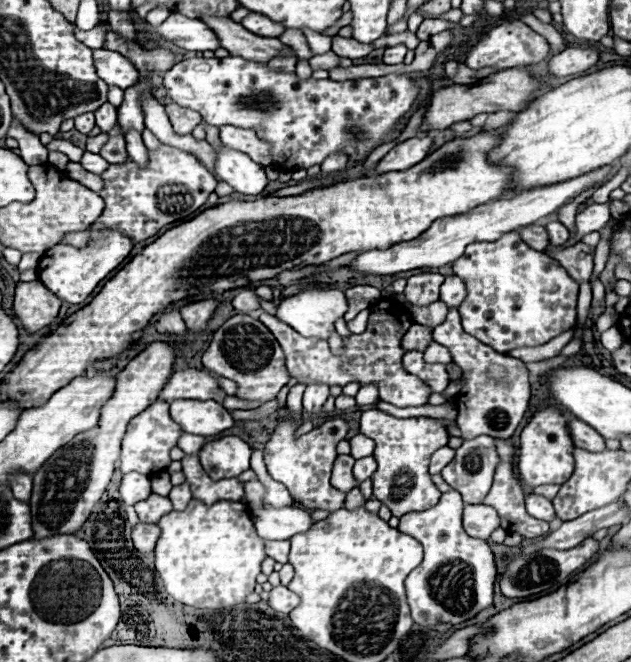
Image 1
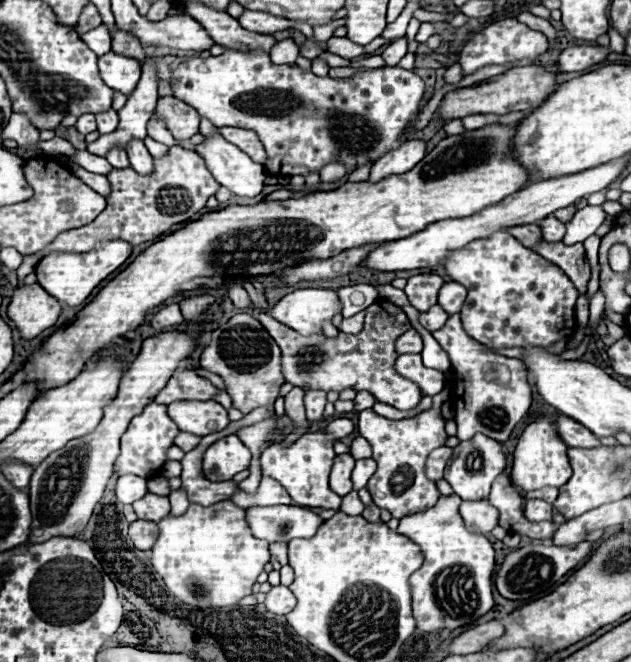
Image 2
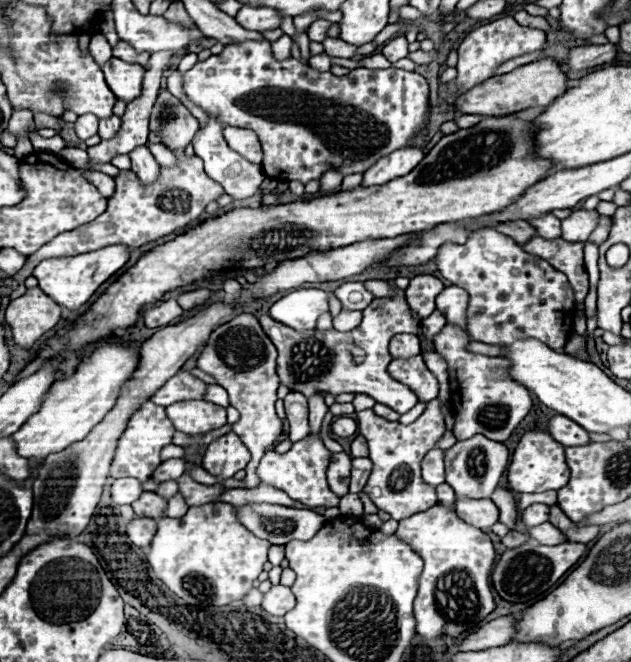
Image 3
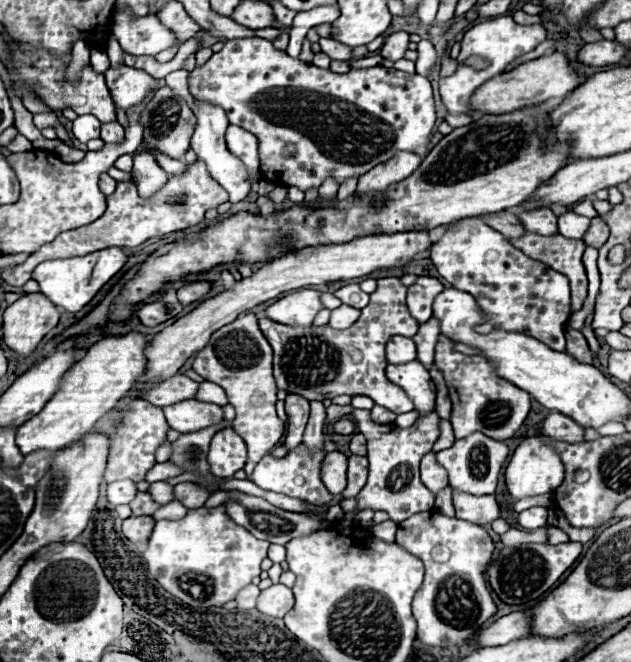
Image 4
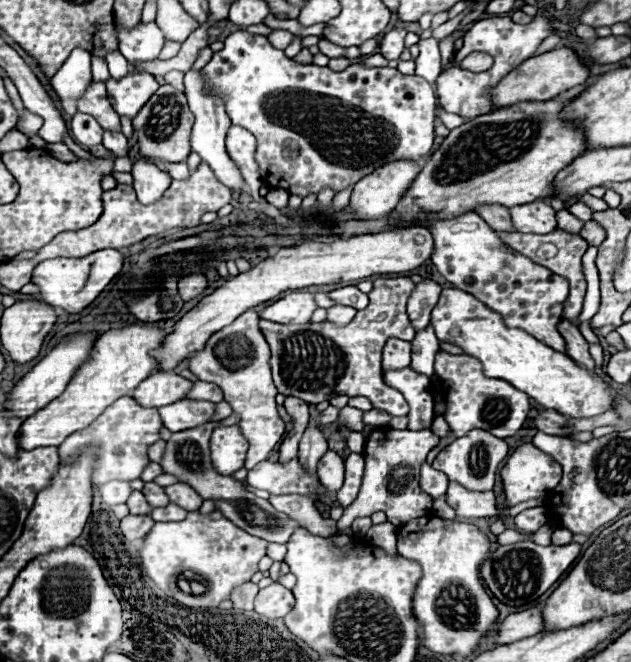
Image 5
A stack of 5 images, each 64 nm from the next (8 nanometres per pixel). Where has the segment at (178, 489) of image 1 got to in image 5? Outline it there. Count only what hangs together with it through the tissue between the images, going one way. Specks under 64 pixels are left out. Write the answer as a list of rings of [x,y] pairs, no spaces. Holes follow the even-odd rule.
[[[168,504],[164,508],[156,508],[154,512],[150,512],[154,522],[180,522],[186,518],[186,514],[188,514],[186,510],[174,506],[174,504]]]

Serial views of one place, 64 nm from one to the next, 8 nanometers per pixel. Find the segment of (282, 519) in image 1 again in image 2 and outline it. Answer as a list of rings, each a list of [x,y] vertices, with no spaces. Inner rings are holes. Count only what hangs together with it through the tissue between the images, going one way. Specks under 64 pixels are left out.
[[[252,506],[246,510],[246,522],[256,538],[290,542],[294,538],[314,536],[324,520],[300,506]]]

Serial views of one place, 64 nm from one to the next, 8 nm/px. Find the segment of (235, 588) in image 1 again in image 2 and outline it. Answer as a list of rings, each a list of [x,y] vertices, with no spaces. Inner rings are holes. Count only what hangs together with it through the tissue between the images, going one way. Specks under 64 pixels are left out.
[[[224,500],[210,508],[202,508],[200,504],[190,504],[184,516],[166,516],[158,522],[160,534],[152,548],[152,566],[166,582],[172,596],[180,598],[184,604],[198,606],[198,608],[222,608],[238,604],[244,596],[252,594],[252,586],[262,572],[264,564],[270,560],[268,542],[254,538],[246,520],[244,508]]]

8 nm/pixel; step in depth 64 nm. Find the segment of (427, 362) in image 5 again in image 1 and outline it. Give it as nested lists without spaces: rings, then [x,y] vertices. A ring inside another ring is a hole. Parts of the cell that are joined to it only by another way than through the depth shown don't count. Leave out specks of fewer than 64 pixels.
[[[440,300],[428,306],[412,306],[414,322],[428,326],[428,328],[436,328],[438,324],[442,324],[442,320],[446,320],[446,314],[448,314],[448,308]]]

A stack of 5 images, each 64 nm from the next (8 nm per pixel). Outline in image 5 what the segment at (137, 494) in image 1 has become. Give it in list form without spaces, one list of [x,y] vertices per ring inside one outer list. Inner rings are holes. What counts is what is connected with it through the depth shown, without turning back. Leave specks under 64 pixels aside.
[[[110,480],[102,486],[96,486],[94,488],[100,498],[108,504],[108,506],[114,506],[114,504],[124,504],[132,492],[132,488],[128,486],[128,482],[122,482],[122,480]]]

